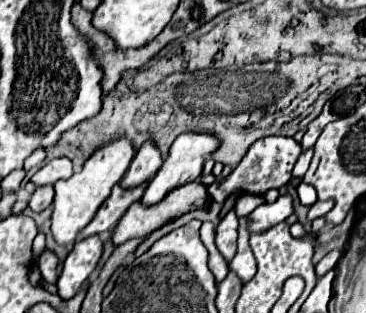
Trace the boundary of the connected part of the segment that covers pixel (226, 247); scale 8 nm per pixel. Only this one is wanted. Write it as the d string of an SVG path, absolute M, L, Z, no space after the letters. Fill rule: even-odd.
M231 209L223 219L221 223L217 225L215 229L215 243L217 243L217 249L219 253L229 261L233 259L233 253L237 251L237 215L235 211Z

